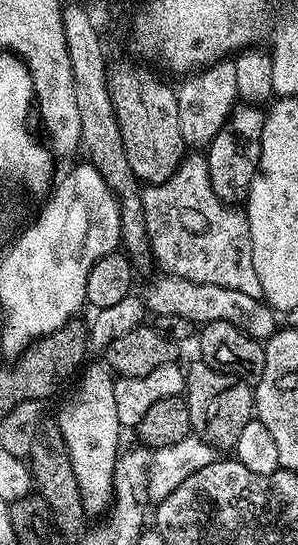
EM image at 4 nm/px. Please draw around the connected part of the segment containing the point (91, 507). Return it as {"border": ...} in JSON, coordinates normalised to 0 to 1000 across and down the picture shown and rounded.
{"border":[[[352,670],[285,673],[272,688],[275,703],[235,723],[235,732],[195,752],[188,772],[215,807],[228,815],[228,829],[242,837],[242,866],[255,866],[255,888],[268,888],[275,930],[289,939],[339,945],[366,930],[383,912],[383,853],[403,831],[396,818],[396,794],[403,783],[389,763],[389,730],[383,719],[383,694]]]}

